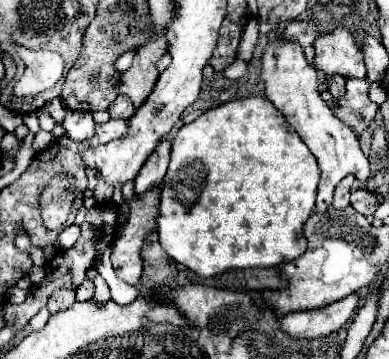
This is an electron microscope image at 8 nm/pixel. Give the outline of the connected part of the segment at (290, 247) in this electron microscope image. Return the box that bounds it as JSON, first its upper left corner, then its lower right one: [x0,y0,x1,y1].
[158,97,320,277]

